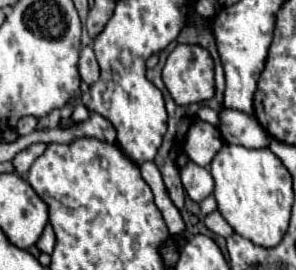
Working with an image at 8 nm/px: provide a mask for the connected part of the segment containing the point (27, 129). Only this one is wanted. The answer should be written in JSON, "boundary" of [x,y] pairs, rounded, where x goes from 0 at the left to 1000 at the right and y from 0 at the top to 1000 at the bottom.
{"boundary":[[[74,433],[68,448],[61,448],[61,463],[54,463],[54,493],[61,500],[95,500],[95,493],[108,493],[115,478],[122,478],[122,456],[128,456],[128,441],[122,433]]]}

